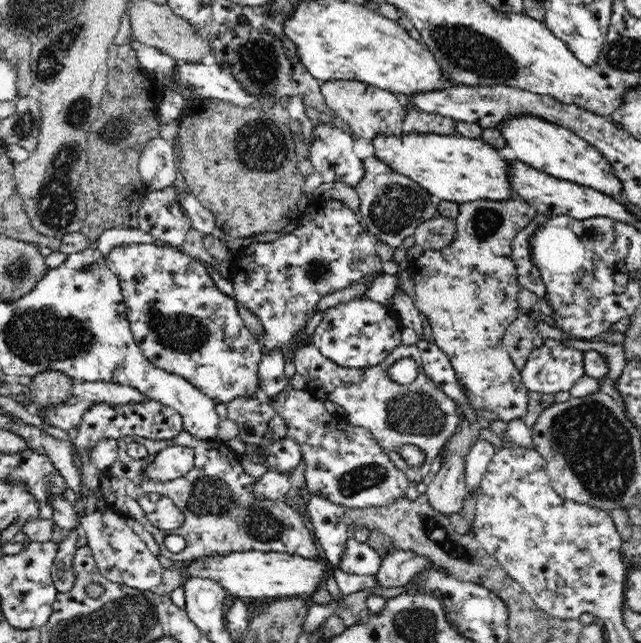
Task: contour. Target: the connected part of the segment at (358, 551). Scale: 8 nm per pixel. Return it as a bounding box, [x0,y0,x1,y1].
[342,528,383,575]

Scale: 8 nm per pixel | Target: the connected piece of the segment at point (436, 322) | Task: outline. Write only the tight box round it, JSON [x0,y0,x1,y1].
[408,197,537,424]

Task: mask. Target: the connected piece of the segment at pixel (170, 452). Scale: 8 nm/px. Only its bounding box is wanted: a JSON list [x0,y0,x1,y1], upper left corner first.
[143,446,194,482]

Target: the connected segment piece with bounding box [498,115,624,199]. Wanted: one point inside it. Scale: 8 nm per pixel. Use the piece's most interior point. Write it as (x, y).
(549, 148)

